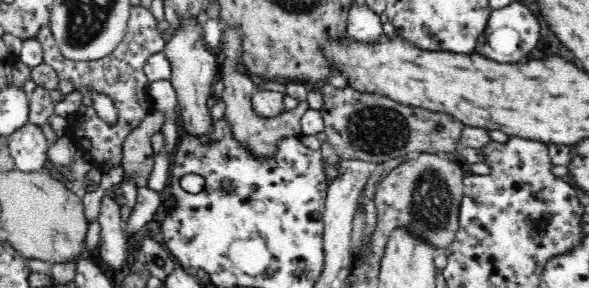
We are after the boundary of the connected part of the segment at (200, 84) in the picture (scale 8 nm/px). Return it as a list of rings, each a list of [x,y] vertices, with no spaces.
[[[196,17],[188,19],[189,26],[184,30],[178,30],[170,41],[167,41],[164,54],[170,60],[172,66],[171,84],[177,93],[178,121],[181,136],[210,137],[214,117],[210,112],[213,96],[210,95],[210,85],[215,83],[220,74],[221,59],[207,46],[202,46],[202,40],[198,40],[198,24]]]

